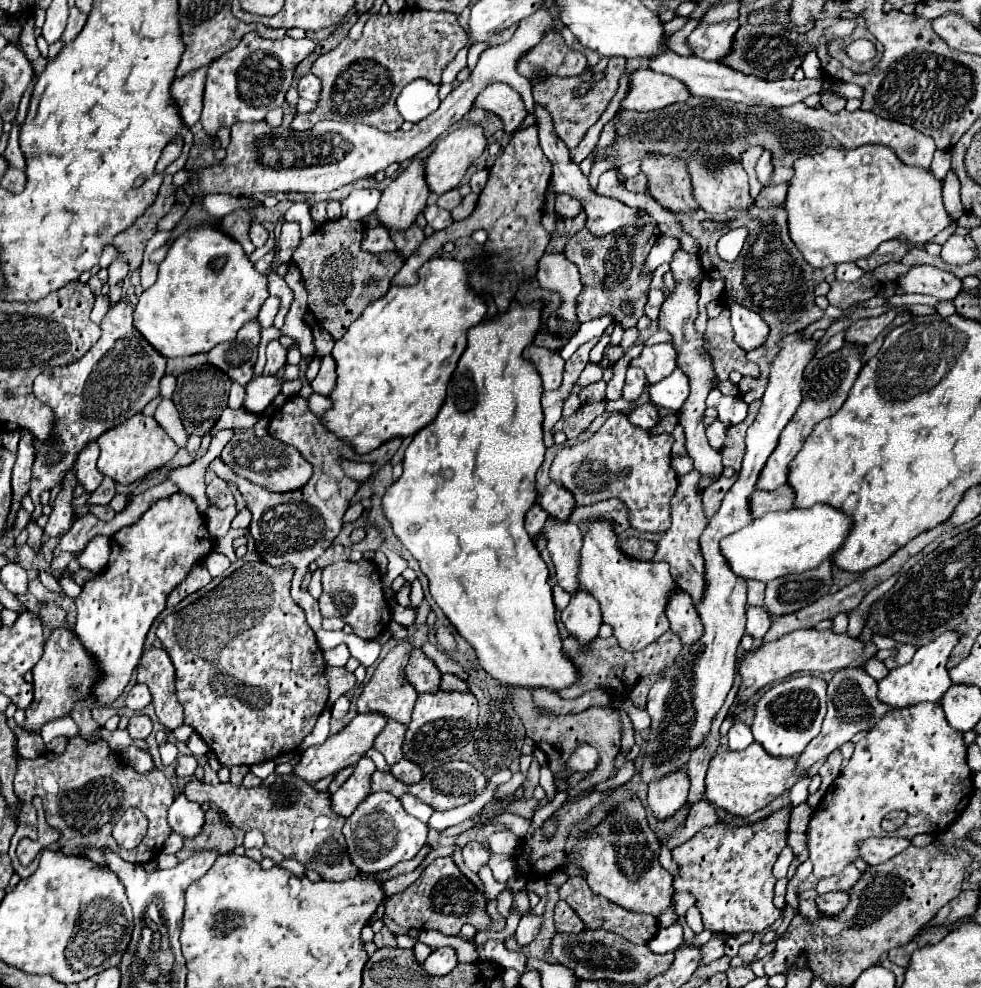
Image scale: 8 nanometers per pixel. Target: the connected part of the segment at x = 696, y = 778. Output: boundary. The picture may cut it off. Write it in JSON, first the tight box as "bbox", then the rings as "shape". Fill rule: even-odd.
{"bbox":[685,708,729,808],"shape":[[[721,708],[719,710],[719,716],[715,716],[713,720],[713,726],[711,726],[711,732],[707,736],[707,740],[691,754],[685,770],[687,770],[687,776],[691,780],[691,786],[689,786],[689,796],[687,796],[687,808],[691,808],[695,802],[701,802],[703,800],[703,790],[705,790],[705,772],[709,768],[709,760],[711,756],[715,754],[719,742],[721,742],[721,734],[719,734],[719,726],[721,722],[727,718],[727,712],[729,708]]]}

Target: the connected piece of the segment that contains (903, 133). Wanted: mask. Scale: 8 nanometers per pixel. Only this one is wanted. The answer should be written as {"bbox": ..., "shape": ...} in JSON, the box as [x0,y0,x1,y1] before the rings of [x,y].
{"bbox":[779,102,935,170],"shape":[[[803,102],[791,104],[787,108],[779,108],[779,112],[789,120],[797,120],[797,122],[807,124],[809,128],[831,132],[845,148],[859,148],[865,144],[881,144],[881,146],[891,148],[903,164],[911,164],[911,166],[917,166],[923,170],[931,168],[935,142],[931,140],[931,136],[925,136],[907,124],[901,124],[895,120],[885,120],[885,118],[881,118],[873,112],[865,112],[865,110],[855,110],[855,112],[841,110],[837,114],[831,114],[825,108],[807,108]]]}

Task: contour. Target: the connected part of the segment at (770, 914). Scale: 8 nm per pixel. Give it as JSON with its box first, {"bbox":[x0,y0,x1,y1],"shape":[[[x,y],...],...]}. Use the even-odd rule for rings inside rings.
{"bbox":[673,808,789,934],"shape":[[[789,808],[775,812],[773,816],[749,824],[749,826],[725,826],[703,828],[685,844],[673,850],[673,860],[679,864],[679,876],[673,880],[675,892],[691,892],[697,898],[703,924],[715,934],[759,934],[779,920],[781,910],[773,904],[773,864],[781,850],[787,846],[787,822]]]}

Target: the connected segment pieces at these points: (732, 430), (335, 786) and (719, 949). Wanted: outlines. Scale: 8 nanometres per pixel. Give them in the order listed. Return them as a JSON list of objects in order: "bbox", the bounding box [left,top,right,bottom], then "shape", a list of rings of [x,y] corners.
[{"bbox":[723,402,759,472],"shape":[[[753,402],[749,406],[747,418],[741,424],[735,424],[735,426],[727,428],[727,440],[723,444],[723,464],[727,468],[733,468],[733,470],[739,472],[743,456],[745,456],[745,432],[753,424],[753,420],[757,416],[757,410],[759,410],[759,402]]]},{"bbox":[327,768,353,794],"shape":[[[345,768],[345,770],[341,770],[339,774],[335,774],[335,778],[331,780],[331,784],[329,784],[329,788],[327,788],[327,792],[329,794],[333,794],[333,792],[337,792],[339,790],[339,786],[349,778],[353,774],[353,768]]]},{"bbox":[701,936,725,964],"shape":[[[713,936],[713,938],[709,940],[709,944],[703,946],[703,960],[701,960],[701,964],[709,964],[709,962],[721,958],[721,956],[725,954],[725,952],[723,952],[723,944],[725,944],[725,938],[719,940],[719,938]]]}]

